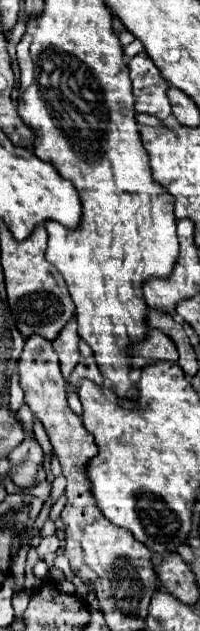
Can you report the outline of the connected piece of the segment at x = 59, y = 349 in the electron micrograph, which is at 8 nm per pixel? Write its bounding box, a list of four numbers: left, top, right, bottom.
[53,317,81,379]

